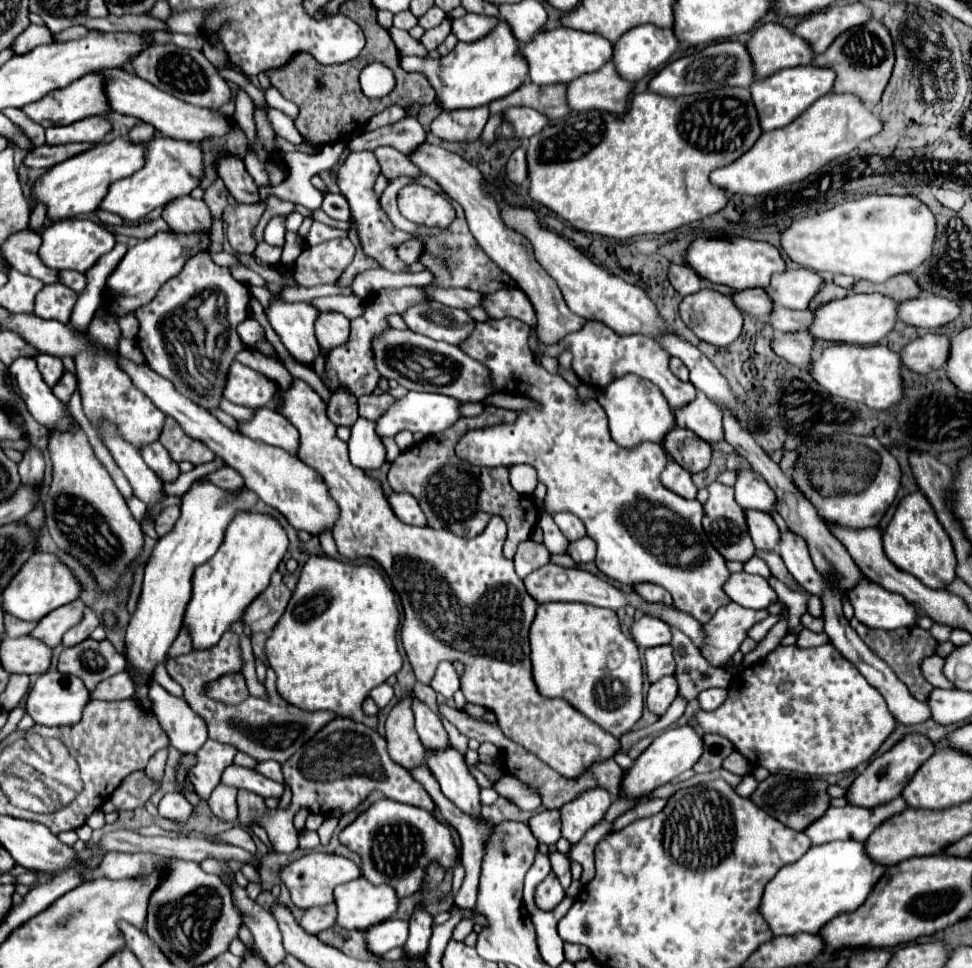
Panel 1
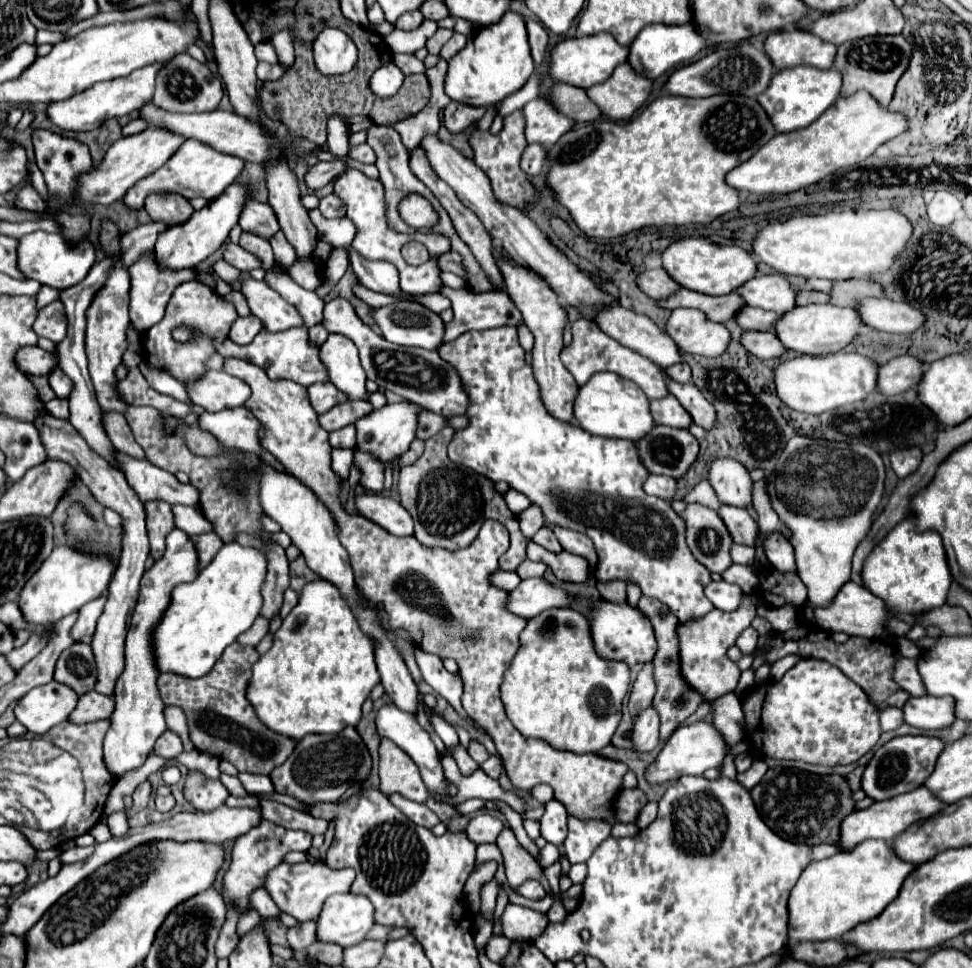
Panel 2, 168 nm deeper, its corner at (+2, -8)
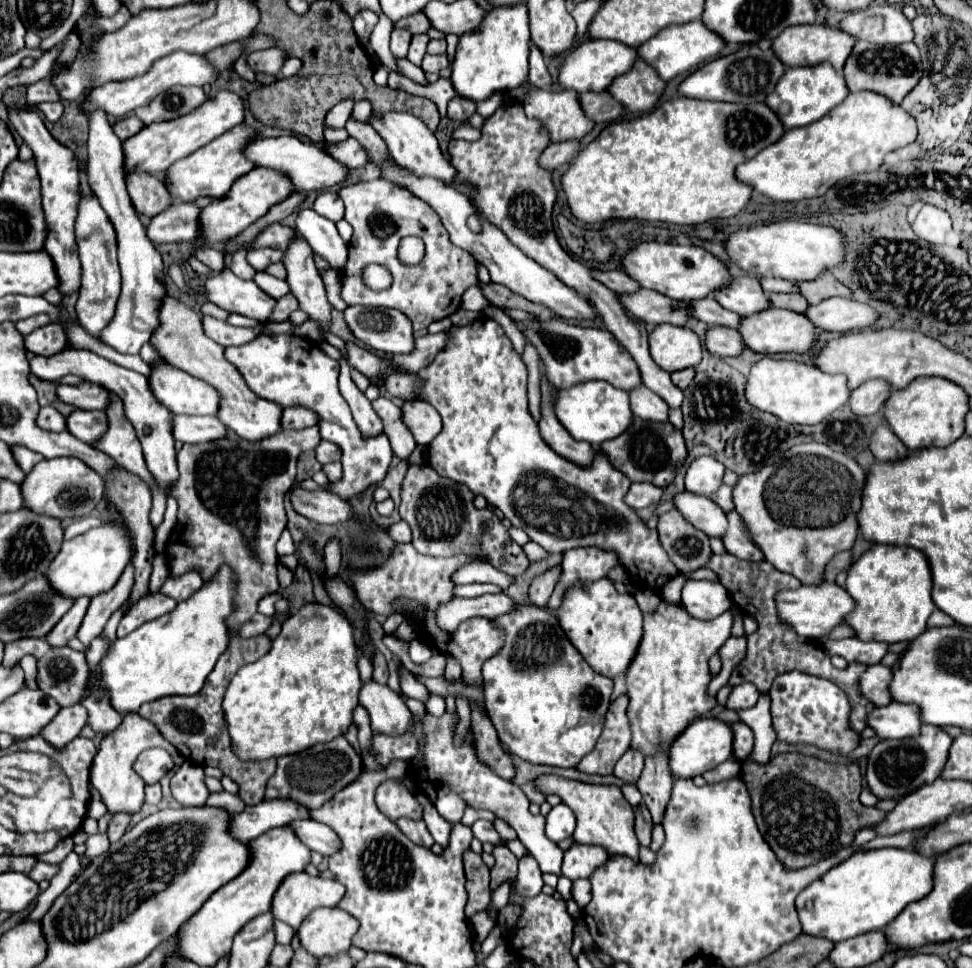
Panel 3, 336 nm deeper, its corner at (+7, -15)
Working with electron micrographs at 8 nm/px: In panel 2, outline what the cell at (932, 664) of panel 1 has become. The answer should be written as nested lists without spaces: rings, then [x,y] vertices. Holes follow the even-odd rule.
[[[900,657],[894,665],[894,673],[892,679],[898,683],[898,687],[906,693],[910,693],[910,697],[922,697],[926,695],[926,691],[922,689],[922,679],[918,677],[918,669],[916,669],[916,659],[904,659]]]

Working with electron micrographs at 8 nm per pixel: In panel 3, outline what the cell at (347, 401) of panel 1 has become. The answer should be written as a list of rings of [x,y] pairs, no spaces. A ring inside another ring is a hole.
[[[321,442],[321,444],[317,446],[317,460],[319,460],[321,464],[329,464],[329,462],[341,460],[341,450],[339,450],[339,446],[333,444],[333,442]]]

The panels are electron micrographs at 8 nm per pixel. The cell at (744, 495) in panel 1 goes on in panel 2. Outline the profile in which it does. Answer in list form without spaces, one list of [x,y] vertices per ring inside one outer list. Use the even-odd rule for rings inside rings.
[[[732,457],[714,459],[708,471],[708,483],[716,491],[720,503],[738,507],[752,503],[752,479],[746,467]]]

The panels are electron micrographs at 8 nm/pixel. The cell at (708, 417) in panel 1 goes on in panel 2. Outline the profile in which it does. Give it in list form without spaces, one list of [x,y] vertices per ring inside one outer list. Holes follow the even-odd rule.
[[[666,395],[662,399],[652,399],[650,401],[650,413],[654,423],[658,425],[668,425],[676,429],[688,429],[692,425],[692,417],[682,409],[678,399],[674,395]]]

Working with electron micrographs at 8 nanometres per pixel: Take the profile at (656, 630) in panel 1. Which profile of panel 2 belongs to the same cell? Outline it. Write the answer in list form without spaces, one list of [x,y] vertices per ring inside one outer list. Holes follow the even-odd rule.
[[[598,599],[596,603],[590,605],[588,623],[590,623],[590,635],[594,639],[594,649],[602,659],[622,661],[628,667],[634,667],[636,663],[648,663],[656,653],[656,637],[652,633],[652,625],[638,607]]]

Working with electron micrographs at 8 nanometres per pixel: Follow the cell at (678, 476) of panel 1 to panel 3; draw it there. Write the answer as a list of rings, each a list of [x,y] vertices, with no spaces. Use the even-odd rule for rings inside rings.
[[[636,482],[631,484],[627,496],[625,496],[625,502],[635,508],[635,510],[641,510],[641,508],[647,508],[651,504],[657,504],[663,496],[663,490],[657,488],[655,484],[649,482]]]

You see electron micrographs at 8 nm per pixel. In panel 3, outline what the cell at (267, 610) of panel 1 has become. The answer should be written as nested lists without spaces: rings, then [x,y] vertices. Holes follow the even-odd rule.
[[[311,426],[303,430],[283,430],[273,438],[255,444],[241,440],[239,436],[229,432],[225,440],[207,442],[207,444],[183,444],[183,448],[177,452],[179,478],[177,484],[169,488],[169,494],[173,494],[179,502],[179,522],[167,542],[167,558],[171,566],[169,572],[179,576],[189,568],[199,568],[203,580],[209,580],[221,564],[229,564],[239,574],[237,612],[233,612],[237,616],[229,622],[231,632],[237,632],[257,612],[257,604],[263,596],[275,594],[279,590],[275,542],[279,540],[287,524],[283,498],[285,492],[293,486],[299,456],[305,450],[313,450],[313,446],[317,446],[319,442],[321,442],[321,434],[317,432],[317,426]]]

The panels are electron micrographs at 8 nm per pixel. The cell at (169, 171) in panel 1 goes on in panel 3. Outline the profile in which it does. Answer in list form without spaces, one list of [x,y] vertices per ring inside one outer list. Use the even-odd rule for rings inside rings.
[[[239,124],[239,126],[231,128],[229,132],[225,132],[223,136],[209,142],[207,146],[203,146],[203,148],[195,150],[193,154],[177,160],[163,176],[163,182],[169,190],[169,194],[173,196],[173,200],[193,202],[201,196],[209,196],[209,198],[225,196],[239,176],[253,170],[253,164],[241,154],[241,150],[255,136],[259,136],[255,130],[245,128],[243,124]]]

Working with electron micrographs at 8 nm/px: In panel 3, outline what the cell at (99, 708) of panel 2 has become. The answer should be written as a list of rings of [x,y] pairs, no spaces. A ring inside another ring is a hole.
[[[75,704],[69,708],[61,708],[57,718],[53,718],[47,724],[47,728],[41,730],[41,736],[55,748],[61,748],[75,736],[79,736],[83,726],[85,726],[85,708],[81,704]]]

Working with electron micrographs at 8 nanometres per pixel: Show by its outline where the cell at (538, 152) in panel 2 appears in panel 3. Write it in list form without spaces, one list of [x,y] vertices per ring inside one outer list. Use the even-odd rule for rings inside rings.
[[[567,140],[567,142],[557,142],[557,144],[549,144],[545,148],[545,152],[541,152],[539,156],[539,164],[545,170],[555,170],[561,164],[569,164],[575,154],[579,152],[579,142],[577,140]]]

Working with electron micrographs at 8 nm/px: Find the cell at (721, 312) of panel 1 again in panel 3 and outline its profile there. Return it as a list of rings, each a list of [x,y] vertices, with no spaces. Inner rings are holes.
[[[659,324],[649,334],[649,350],[653,360],[667,372],[697,366],[703,358],[703,342],[685,326]]]

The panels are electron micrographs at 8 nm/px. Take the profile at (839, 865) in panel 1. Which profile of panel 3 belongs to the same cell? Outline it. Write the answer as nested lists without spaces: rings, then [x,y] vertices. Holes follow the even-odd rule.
[[[875,848],[875,850],[859,850],[845,864],[829,870],[813,884],[801,890],[795,900],[797,914],[803,926],[803,934],[827,938],[831,942],[849,940],[853,936],[861,936],[865,932],[881,930],[889,920],[893,920],[909,902],[921,900],[933,888],[933,858],[925,858],[913,850],[901,848]]]

